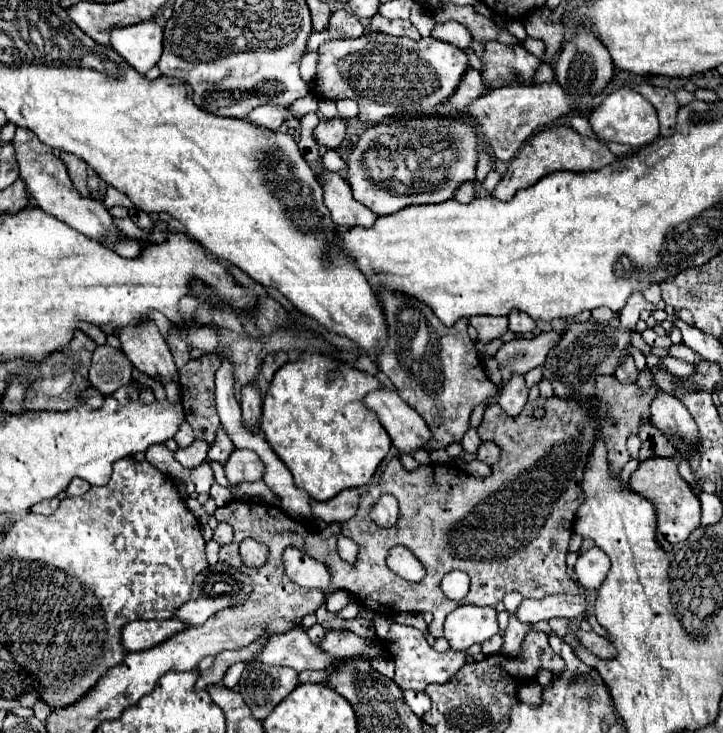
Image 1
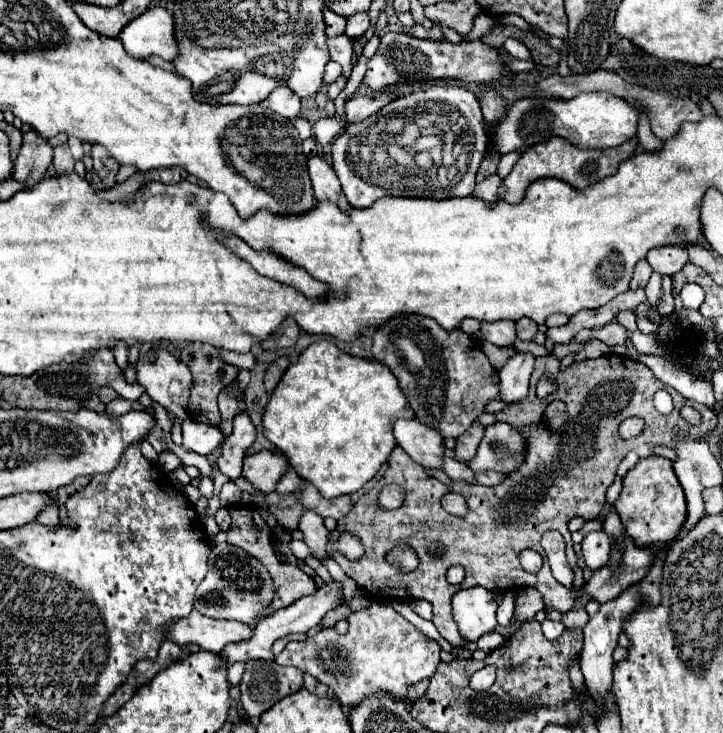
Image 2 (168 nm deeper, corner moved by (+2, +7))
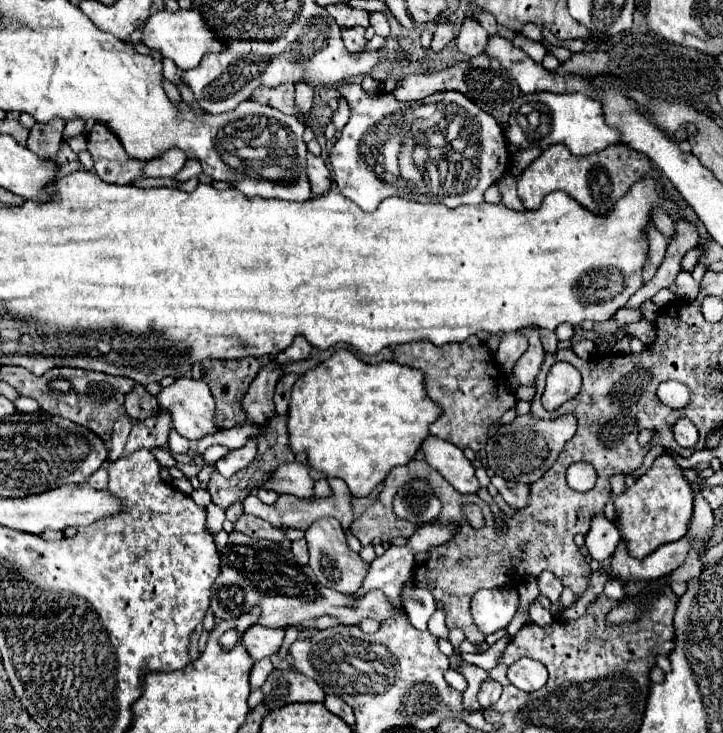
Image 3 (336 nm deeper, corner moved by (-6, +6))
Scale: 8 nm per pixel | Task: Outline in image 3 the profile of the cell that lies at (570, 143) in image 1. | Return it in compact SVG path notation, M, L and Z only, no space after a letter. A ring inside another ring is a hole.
M553 144L523 170L517 180L517 194L527 210L537 210L543 196L547 196L551 190L563 190L591 212L601 214L609 212L615 200L625 196L625 192L643 176L655 176L663 184L659 172L651 168L649 158L625 144L615 144L587 156L573 156L565 144Z

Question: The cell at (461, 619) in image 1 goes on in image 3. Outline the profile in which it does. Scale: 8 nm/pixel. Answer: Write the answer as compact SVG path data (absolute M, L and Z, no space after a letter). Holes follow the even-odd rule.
M477 590L471 598L471 616L475 626L487 636L505 628L517 612L517 590Z

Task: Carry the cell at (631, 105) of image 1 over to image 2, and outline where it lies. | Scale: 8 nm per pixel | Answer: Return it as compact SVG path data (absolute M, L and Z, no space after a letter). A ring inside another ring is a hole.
M581 93L573 99L547 99L547 97L523 97L509 105L507 117L495 127L497 141L495 149L501 155L511 151L523 151L535 143L547 139L547 133L553 137L563 137L575 147L583 149L609 149L617 147L623 141L631 139L637 131L639 109L631 107L627 101L607 95L607 93Z

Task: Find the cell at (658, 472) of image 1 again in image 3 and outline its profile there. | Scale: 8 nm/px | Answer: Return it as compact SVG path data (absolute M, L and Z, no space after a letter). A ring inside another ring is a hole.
M653 464L641 478L637 478L637 482L631 488L627 488L615 500L615 510L617 510L615 526L619 528L621 538L625 538L629 554L633 554L633 558L645 558L655 548L667 542L681 540L685 536L685 524L693 514L693 490L689 480L683 476L683 470L677 464Z

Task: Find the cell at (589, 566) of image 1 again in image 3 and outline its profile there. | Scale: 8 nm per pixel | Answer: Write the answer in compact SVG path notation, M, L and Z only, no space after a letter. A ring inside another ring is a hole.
M595 516L591 520L591 530L585 536L585 544L589 548L589 556L597 562L607 562L617 542L621 540L621 534L613 522L609 522L605 516Z

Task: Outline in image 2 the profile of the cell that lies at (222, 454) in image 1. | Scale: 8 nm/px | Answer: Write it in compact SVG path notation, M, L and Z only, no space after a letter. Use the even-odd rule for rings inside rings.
M223 391L219 395L219 409L221 409L221 425L219 429L223 431L223 435L231 435L231 429L233 429L233 419L243 411L241 407L241 391L237 391L235 395L229 395L227 391Z

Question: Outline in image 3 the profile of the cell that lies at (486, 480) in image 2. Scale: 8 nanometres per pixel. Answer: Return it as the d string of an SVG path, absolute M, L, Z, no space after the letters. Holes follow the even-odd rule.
M493 476L493 486L499 490L499 494L503 496L503 500L513 506L513 508L523 508L527 504L529 498L529 486L527 484L515 484L515 486L507 486L507 482L499 476Z

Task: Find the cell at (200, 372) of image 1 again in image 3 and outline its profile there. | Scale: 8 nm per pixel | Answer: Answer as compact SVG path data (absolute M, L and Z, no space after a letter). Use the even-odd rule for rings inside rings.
M241 358L241 360L201 360L201 362L195 362L193 364L193 376L201 376L209 388L211 388L211 394L215 398L215 414L213 414L213 420L215 420L215 426L217 428L233 428L235 424L241 424L245 422L245 412L241 412L241 396L247 392L251 380L257 376L261 368L261 362L257 358Z

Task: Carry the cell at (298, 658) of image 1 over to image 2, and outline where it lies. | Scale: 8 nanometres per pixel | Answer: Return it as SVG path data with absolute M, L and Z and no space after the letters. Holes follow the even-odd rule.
M373 601L371 607L361 609L357 613L349 615L349 631L339 635L335 627L319 631L315 637L305 639L305 641L289 641L287 647L275 657L279 665L293 665L301 669L303 673L313 675L317 681L325 683L327 687L333 689L335 697L345 709L357 707L365 701L365 697L375 695L377 691L391 693L397 697L397 701L407 703L407 689L423 679L431 679L441 657L441 647L437 641L425 637L415 625L411 625L407 619L403 619L387 601Z

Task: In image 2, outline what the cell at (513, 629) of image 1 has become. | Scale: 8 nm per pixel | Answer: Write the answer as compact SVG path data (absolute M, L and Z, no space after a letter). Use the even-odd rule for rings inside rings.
M531 587L519 591L519 595L517 595L517 605L515 605L515 625L511 625L511 627L501 627L499 633L505 635L505 637L513 635L513 633L521 627L523 621L533 619L535 613L539 613L539 611L543 611L543 609L545 609L545 603L541 603L541 595L537 595L537 591L533 591Z

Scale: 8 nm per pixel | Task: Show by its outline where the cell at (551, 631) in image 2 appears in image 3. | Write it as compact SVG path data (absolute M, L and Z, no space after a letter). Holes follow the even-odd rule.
M537 602L531 604L529 614L531 614L531 620L533 620L537 626L551 626L551 624L553 624L553 616L551 616L551 612L549 612L549 610L543 610Z

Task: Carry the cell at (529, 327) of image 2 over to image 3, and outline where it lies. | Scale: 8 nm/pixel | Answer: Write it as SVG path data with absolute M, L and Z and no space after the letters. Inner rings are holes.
M537 328L537 330L539 330L539 336L541 336L541 344L543 344L543 348L545 348L547 352L555 352L555 350L557 350L557 344L559 344L555 332L545 330L545 328Z

